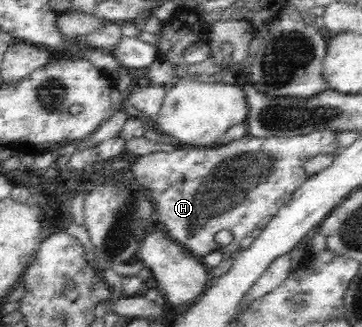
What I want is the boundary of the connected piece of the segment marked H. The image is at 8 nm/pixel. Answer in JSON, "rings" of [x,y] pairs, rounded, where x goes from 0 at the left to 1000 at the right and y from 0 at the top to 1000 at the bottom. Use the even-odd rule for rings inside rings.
{"rings":[[[892,394],[826,416],[674,416],[599,450],[500,437],[494,446],[467,446],[445,465],[381,480],[362,520],[381,557],[417,575],[420,609],[442,667],[436,694],[453,703],[453,716],[461,716],[472,737],[552,792],[597,768],[635,768],[638,777],[663,761],[663,743],[693,709],[735,697],[771,636],[843,560],[848,541],[837,505],[848,489],[865,486],[867,477],[917,477],[920,489],[928,489],[945,471],[950,456],[934,440],[939,407],[945,401]],[[613,703],[641,706],[646,719],[646,734],[624,752],[608,752],[594,734],[594,719]]]}

